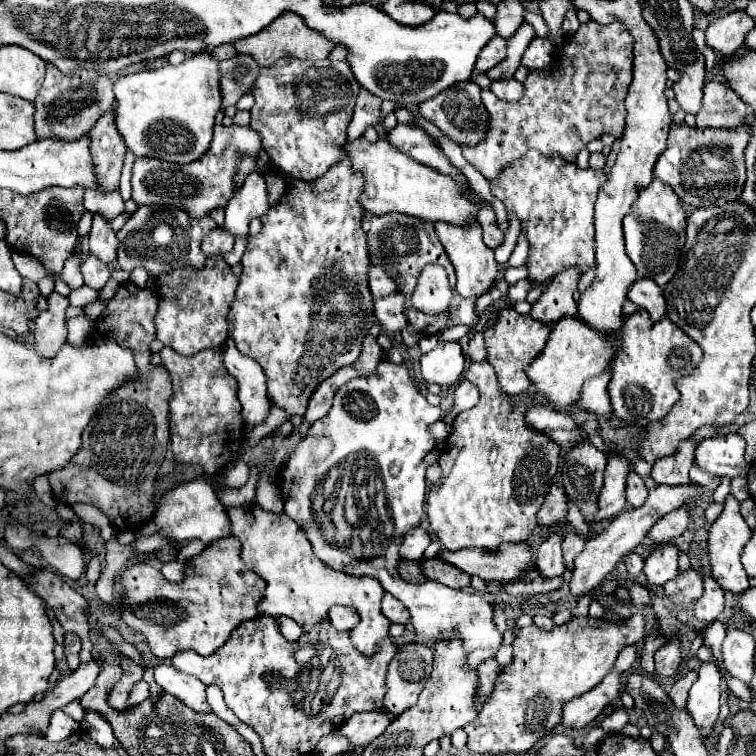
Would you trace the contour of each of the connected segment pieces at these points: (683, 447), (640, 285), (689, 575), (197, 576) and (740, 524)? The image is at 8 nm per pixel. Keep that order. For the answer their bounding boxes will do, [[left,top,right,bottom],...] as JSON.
[[651,438,697,486],[629,278,667,320],[665,568,703,606],[121,536,265,660],[707,494,751,594]]

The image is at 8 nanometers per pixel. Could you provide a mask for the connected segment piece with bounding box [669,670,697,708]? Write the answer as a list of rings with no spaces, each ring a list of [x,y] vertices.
[[[689,670],[687,674],[683,674],[683,676],[673,684],[669,696],[671,696],[671,700],[673,700],[673,704],[675,704],[677,708],[685,708],[687,696],[689,696],[689,688],[691,688],[691,684],[693,684],[695,680],[697,680],[697,672],[695,672],[695,670]]]

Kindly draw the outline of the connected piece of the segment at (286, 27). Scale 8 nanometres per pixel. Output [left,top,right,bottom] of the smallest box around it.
[233,14,335,66]

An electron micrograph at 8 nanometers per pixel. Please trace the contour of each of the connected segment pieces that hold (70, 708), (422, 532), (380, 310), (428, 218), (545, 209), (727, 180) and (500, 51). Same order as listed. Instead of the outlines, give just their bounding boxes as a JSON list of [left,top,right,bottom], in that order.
[[61,702,85,724],[399,526,429,560],[375,292,409,336],[345,138,481,226],[491,150,605,282],[653,124,751,208],[475,36,507,72]]

